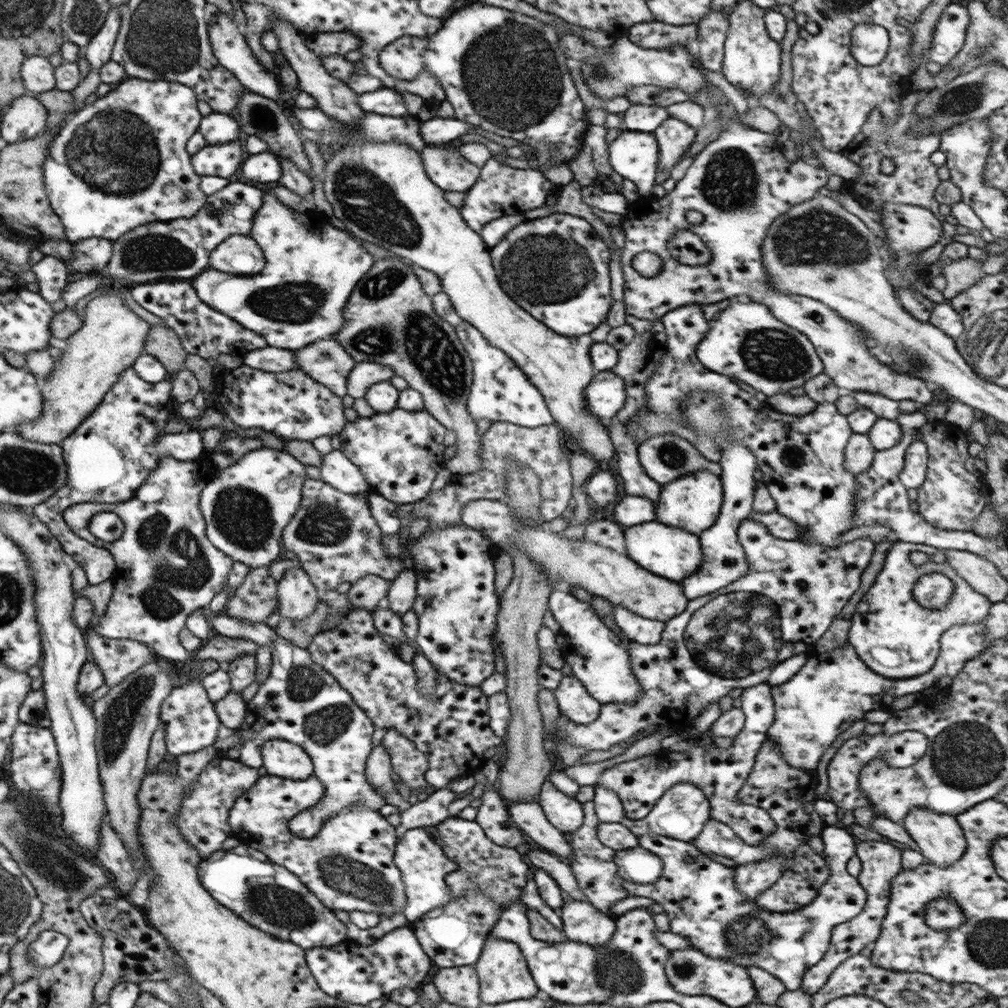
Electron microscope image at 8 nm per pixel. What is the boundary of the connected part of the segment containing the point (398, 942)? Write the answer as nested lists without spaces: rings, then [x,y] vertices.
[[[409,925],[392,930],[368,946],[346,940],[328,948],[312,947],[305,949],[305,959],[318,987],[328,996],[362,1006],[366,1006],[378,998],[388,998],[394,990],[414,989],[416,985],[422,984],[433,965],[432,960],[416,940],[416,935]]]

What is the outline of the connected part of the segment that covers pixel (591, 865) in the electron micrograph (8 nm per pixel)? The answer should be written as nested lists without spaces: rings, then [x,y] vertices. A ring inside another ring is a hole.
[[[594,801],[583,804],[583,823],[573,833],[568,834],[570,847],[572,847],[572,860],[567,862],[570,871],[574,873],[574,879],[578,883],[588,903],[598,911],[613,916],[610,907],[616,902],[627,898],[628,891],[624,888],[627,883],[618,875],[614,862],[615,854],[612,848],[605,846],[598,839],[598,827],[601,822],[595,811]]]

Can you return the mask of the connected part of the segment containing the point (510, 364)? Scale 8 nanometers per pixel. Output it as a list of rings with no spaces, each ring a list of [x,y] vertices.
[[[465,320],[455,326],[455,331],[466,353],[472,358],[473,380],[466,408],[474,422],[488,419],[490,422],[508,422],[530,429],[554,423],[544,397],[514,360],[503,350],[492,346],[475,326]]]

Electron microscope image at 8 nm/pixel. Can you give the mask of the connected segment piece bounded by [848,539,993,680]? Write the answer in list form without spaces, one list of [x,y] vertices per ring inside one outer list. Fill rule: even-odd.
[[[897,539],[893,541],[882,570],[870,590],[858,602],[849,628],[848,642],[854,647],[858,658],[876,674],[892,680],[912,678],[928,672],[938,658],[940,640],[946,629],[960,623],[982,623],[993,605],[986,596],[976,592],[948,562],[928,561],[921,566],[914,565],[909,554],[916,549],[928,556],[936,551],[933,546],[917,547],[914,543]],[[933,572],[945,574],[955,584],[952,598],[940,610],[924,608],[913,597],[918,578]]]

